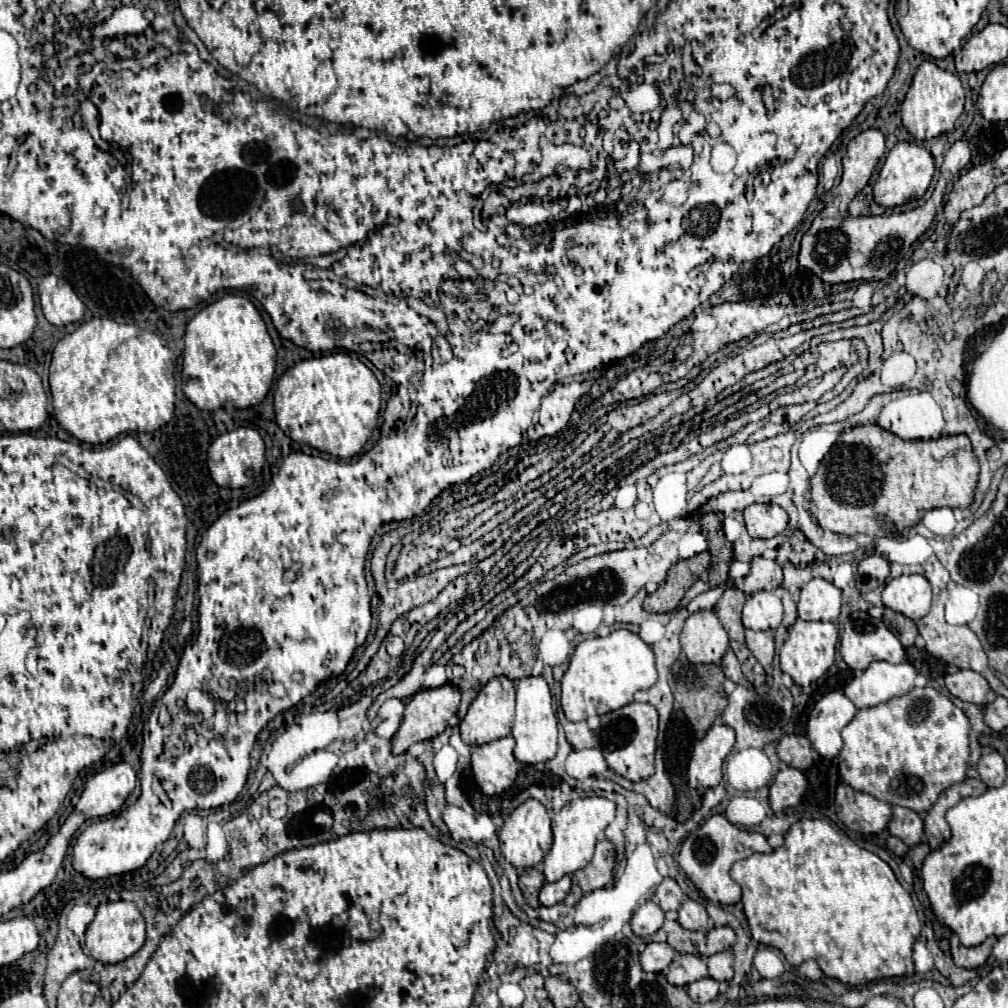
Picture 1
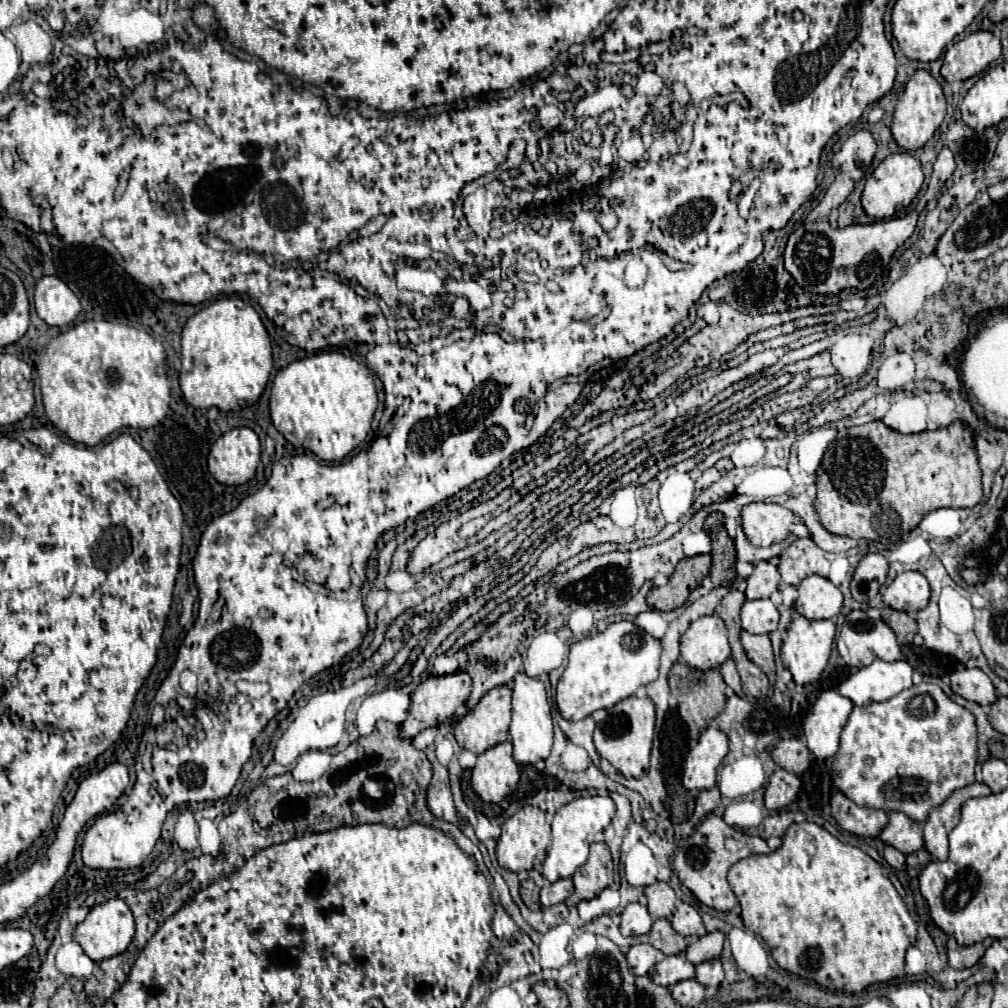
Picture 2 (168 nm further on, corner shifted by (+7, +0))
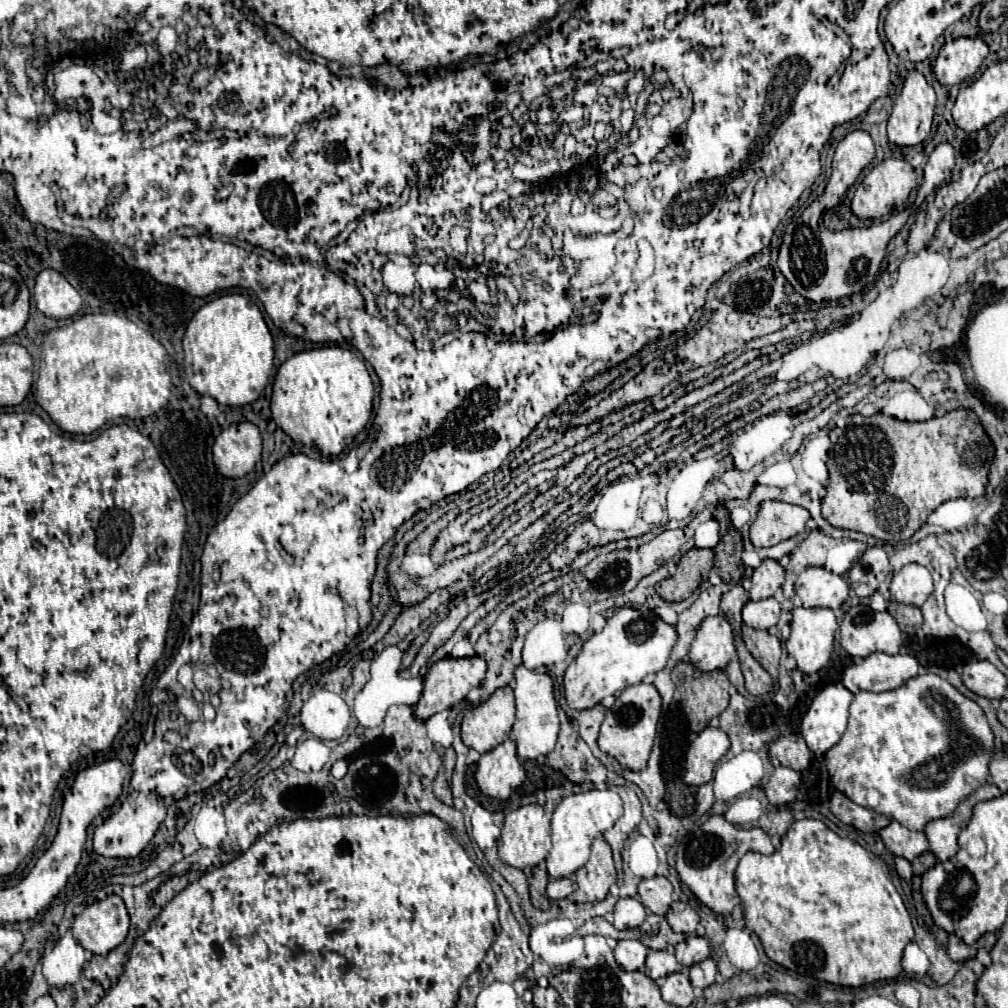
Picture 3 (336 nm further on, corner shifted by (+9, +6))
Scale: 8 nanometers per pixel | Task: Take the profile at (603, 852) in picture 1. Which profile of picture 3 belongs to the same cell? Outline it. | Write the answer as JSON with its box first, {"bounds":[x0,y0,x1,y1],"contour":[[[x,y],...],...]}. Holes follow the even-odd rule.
{"bounds":[573,837,617,903],"contour":[[[603,837],[593,841],[589,861],[575,871],[573,879],[579,887],[575,897],[577,903],[595,903],[595,899],[601,901],[609,893],[609,887],[617,881],[617,871],[611,847]]]}

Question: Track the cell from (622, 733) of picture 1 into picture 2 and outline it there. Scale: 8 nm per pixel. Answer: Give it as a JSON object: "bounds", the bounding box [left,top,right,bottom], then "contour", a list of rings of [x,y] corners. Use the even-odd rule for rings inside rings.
{"bounds":[593,697,655,777],"contour":[[[627,697],[607,709],[607,719],[597,723],[593,741],[597,747],[597,753],[607,759],[619,773],[625,777],[643,777],[649,769],[649,753],[651,753],[651,741],[653,741],[653,725],[655,725],[655,707],[651,699],[639,699],[639,697]]]}

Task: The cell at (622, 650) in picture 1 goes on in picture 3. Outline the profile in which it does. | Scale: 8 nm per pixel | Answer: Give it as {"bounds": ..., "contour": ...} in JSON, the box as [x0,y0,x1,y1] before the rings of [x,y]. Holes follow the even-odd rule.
{"bounds":[565,607,677,709],"contour":[[[621,607],[607,619],[603,631],[593,633],[585,643],[581,655],[565,671],[565,697],[571,709],[589,709],[601,703],[607,695],[617,695],[623,689],[637,685],[645,675],[657,673],[667,665],[671,649],[677,641],[677,629],[665,623],[653,611]]]}

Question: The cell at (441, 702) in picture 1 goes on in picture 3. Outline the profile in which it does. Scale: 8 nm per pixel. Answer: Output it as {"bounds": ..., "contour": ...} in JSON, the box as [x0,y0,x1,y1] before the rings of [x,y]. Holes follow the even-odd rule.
{"bounds":[415,657,487,721],"contour":[[[445,657],[445,659],[439,659],[437,663],[431,665],[431,669],[425,675],[425,687],[423,687],[421,699],[415,705],[415,717],[419,717],[419,721],[425,721],[439,711],[451,709],[453,705],[463,701],[473,687],[481,685],[485,671],[487,671],[487,663],[481,657],[461,657],[461,659]]]}

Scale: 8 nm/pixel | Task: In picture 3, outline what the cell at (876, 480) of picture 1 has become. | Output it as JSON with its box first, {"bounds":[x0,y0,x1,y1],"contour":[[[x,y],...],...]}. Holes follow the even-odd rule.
{"bounds":[823,409,995,541],"contour":[[[955,409],[927,421],[899,421],[885,413],[875,413],[871,417],[855,413],[847,417],[847,425],[837,441],[835,429],[831,429],[829,437],[829,485],[823,497],[823,517],[833,527],[861,531],[883,541],[909,539],[927,517],[949,499],[983,495],[991,459],[995,457],[995,447],[991,439],[985,437],[985,429],[971,409]]]}

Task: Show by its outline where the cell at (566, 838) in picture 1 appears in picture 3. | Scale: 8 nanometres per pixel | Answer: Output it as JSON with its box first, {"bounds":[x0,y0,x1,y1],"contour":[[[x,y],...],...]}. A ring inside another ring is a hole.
{"bounds":[547,791,623,877],"contour":[[[587,791],[579,795],[565,797],[551,819],[551,833],[553,833],[553,849],[547,857],[547,871],[549,877],[569,877],[579,867],[583,867],[589,859],[589,847],[593,839],[615,825],[615,821],[623,815],[623,801],[617,793],[605,791]]]}

